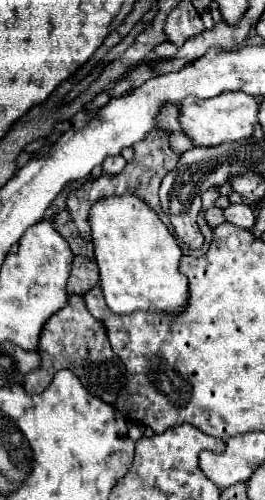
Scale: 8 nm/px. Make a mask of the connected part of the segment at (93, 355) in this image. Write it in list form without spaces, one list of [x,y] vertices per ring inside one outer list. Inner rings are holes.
[[[70,296],[70,304],[46,322],[46,326],[42,328],[42,334],[40,334],[38,354],[42,358],[40,368],[30,372],[24,380],[24,388],[30,394],[44,392],[50,386],[54,374],[64,368],[72,370],[92,396],[96,396],[108,404],[114,404],[118,400],[120,392],[126,388],[126,366],[112,352],[104,322],[94,318],[88,312],[82,296]]]

